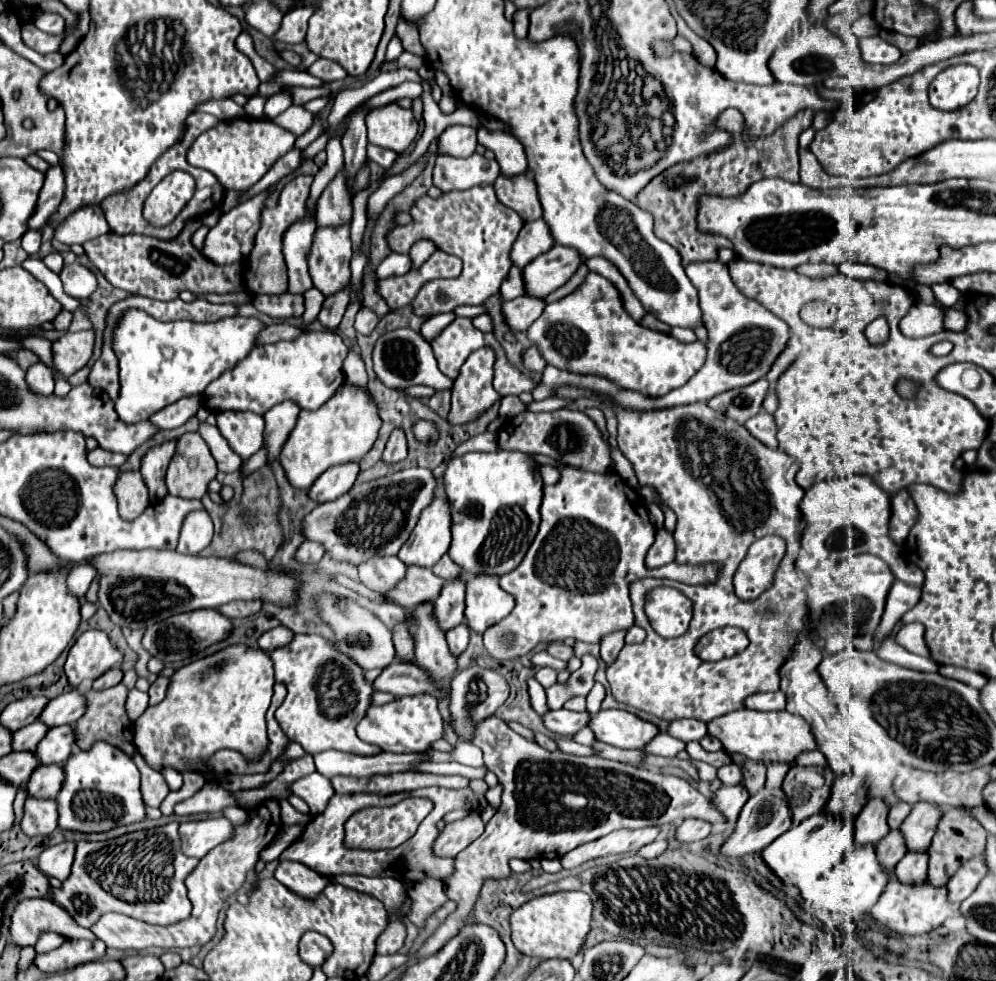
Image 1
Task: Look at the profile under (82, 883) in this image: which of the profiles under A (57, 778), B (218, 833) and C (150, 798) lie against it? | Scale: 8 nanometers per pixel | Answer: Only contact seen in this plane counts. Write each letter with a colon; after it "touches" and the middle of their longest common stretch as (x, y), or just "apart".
A: apart
B: touches (182, 845)
C: apart

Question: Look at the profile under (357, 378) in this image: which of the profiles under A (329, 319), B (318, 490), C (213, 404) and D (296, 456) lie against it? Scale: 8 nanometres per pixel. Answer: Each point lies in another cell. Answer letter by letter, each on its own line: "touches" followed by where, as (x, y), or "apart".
A: apart
B: apart
C: touches (342, 366)
D: touches (355, 384)

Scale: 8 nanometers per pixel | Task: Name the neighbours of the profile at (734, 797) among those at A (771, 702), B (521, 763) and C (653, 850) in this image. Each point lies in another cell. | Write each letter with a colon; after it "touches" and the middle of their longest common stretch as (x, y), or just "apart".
A: apart
B: touches (719, 809)
C: apart

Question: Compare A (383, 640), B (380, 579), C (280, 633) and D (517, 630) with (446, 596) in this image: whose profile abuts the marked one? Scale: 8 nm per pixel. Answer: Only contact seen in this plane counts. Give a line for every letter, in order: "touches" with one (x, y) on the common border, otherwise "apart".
A: apart
B: apart
C: apart
D: apart

